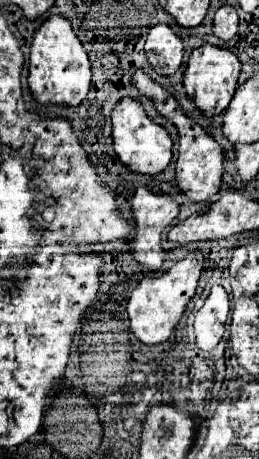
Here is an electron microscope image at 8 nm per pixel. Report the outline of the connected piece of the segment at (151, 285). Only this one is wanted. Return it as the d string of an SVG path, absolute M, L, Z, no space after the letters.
M191 251L185 259L177 261L169 271L165 273L155 273L147 275L139 281L139 285L133 289L129 303L127 303L127 313L131 321L131 333L147 345L163 343L169 339L171 331L179 323L189 299L195 295L199 275L203 271L203 253L201 251Z

